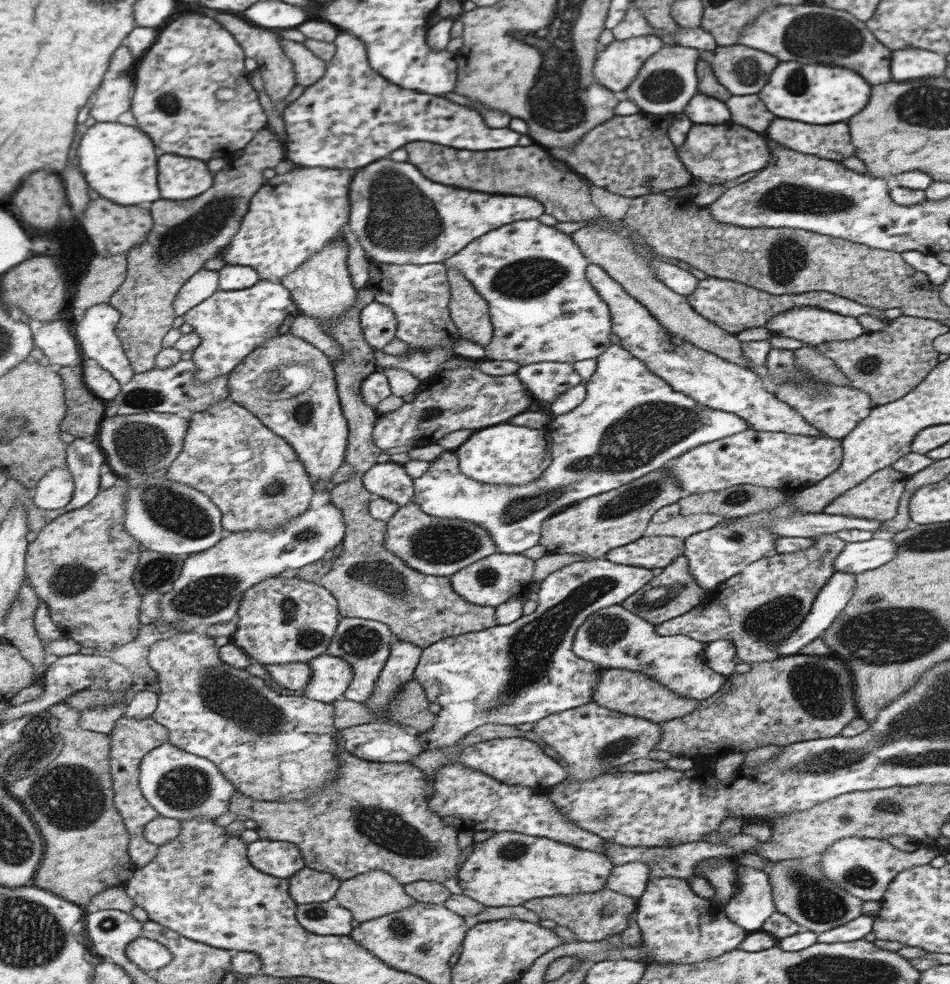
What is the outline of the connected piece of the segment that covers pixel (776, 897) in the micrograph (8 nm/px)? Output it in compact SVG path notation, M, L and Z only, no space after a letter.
M805 857L773 862L765 871L777 912L785 914L802 930L821 933L861 916L862 900L824 877L820 863L808 864Z

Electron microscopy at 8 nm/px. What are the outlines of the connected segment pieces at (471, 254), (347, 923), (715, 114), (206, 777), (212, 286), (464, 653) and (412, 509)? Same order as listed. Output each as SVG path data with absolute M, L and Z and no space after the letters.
M537 219L505 224L474 239L443 264L447 273L457 270L465 277L488 304L492 338L484 346L485 360L510 360L520 367L540 362L576 363L595 359L610 345L608 305L587 279L587 262L580 248L553 225L541 224Z
M330 901L298 905L300 923L321 936L351 935L354 918L351 909Z
M696 92L682 113L695 124L721 124L731 118L728 105L703 92Z
M166 743L144 756L141 763L140 785L147 800L161 817L193 821L199 817L216 819L231 812L236 786L212 760L197 753L186 752Z
M204 269L197 272L196 275L186 282L180 290L180 294L177 295L174 303L176 304L178 316L184 316L192 308L211 298L220 290L219 281L219 271Z
M585 558L563 566L543 579L535 592L537 607L530 615L521 615L511 624L497 624L485 630L449 636L423 648L412 678L423 686L428 701L440 706L440 711L431 732L416 733L417 746L422 751L442 749L444 752L448 747L456 747L465 734L478 726L535 723L536 720L591 702L602 668L573 654L574 634L592 612L620 605L627 596L647 584L651 577L648 568L613 564L604 558Z
M413 500L398 507L386 524L384 548L424 575L450 577L496 549L487 529L471 521L428 515Z

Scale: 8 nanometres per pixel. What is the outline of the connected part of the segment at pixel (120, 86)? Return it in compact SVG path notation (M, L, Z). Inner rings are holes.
M121 74L121 78L115 80L105 80L91 102L89 115L99 122L117 122L121 114L131 110L135 95L135 82L127 74Z

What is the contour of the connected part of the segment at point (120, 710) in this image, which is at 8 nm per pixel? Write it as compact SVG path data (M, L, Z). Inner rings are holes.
M119 702L115 706L95 706L81 711L80 725L91 731L111 735L117 721L124 717L127 702Z

